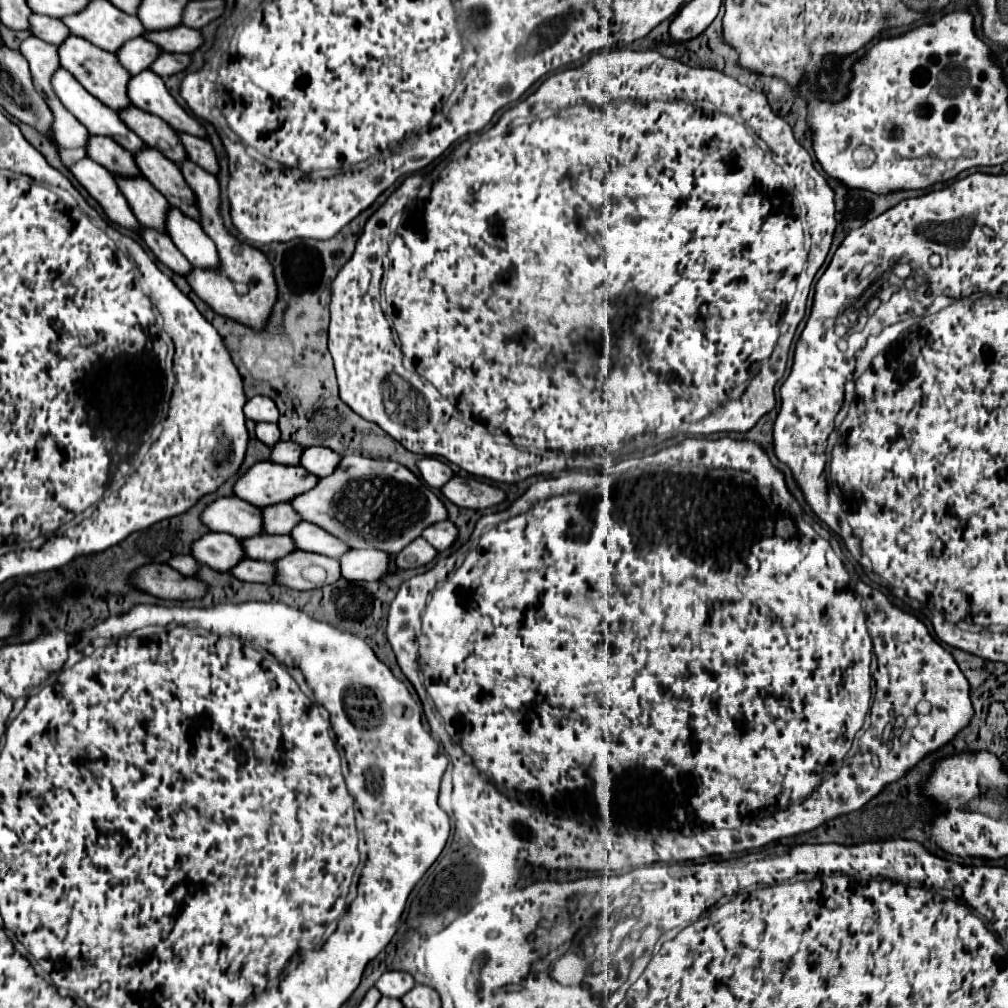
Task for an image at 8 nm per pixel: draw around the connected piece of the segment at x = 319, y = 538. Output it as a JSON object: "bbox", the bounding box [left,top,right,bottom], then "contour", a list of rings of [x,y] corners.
{"bbox":[289,521,349,557],"contour":[[[307,521],[297,523],[297,527],[293,527],[289,537],[293,539],[297,549],[327,555],[327,557],[339,557],[349,549],[343,541],[335,539],[333,535],[329,535],[321,527],[313,525],[313,523],[307,523]]]}

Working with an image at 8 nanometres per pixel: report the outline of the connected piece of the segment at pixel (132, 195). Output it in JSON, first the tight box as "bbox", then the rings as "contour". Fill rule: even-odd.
{"bbox":[115,175,167,231],"contour":[[[115,175],[115,181],[139,223],[165,231],[167,199],[143,175],[135,175],[133,179],[125,175]]]}

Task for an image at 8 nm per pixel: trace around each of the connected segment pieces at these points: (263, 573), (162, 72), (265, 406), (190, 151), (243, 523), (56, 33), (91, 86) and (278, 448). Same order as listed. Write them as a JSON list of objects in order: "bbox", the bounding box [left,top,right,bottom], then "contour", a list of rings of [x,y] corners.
[{"bbox":[229,559,273,583],"contour":[[[243,559],[237,563],[237,567],[231,567],[229,571],[239,581],[253,581],[253,583],[273,583],[273,563],[267,561],[253,561]]]},{"bbox":[151,53,189,79],"contour":[[[161,53],[153,63],[151,63],[151,71],[157,73],[159,77],[167,79],[169,75],[173,73],[179,73],[183,71],[185,67],[189,65],[189,55],[183,55],[183,53]]]},{"bbox":[243,395,279,423],"contour":[[[255,395],[255,397],[247,399],[243,411],[245,411],[245,417],[255,423],[257,421],[269,421],[269,423],[273,421],[275,423],[279,417],[279,411],[277,411],[273,399],[269,399],[265,395]]]},{"bbox":[177,133,219,173],"contour":[[[177,133],[185,151],[187,151],[187,157],[191,161],[195,161],[197,165],[201,165],[205,171],[211,171],[211,173],[217,173],[219,171],[219,165],[217,165],[217,159],[215,159],[215,153],[213,153],[213,147],[207,139],[201,139],[201,137],[193,137],[189,133]]]},{"bbox":[201,497,263,539],"contour":[[[219,497],[213,503],[209,503],[201,513],[201,523],[209,531],[229,533],[237,539],[263,533],[261,509],[237,497]]]},{"bbox":[29,13,69,45],"contour":[[[33,13],[29,17],[29,31],[35,37],[39,37],[47,43],[53,43],[53,45],[59,45],[69,35],[69,29],[63,25],[61,19],[45,17],[45,15],[39,15],[39,13]]]},{"bbox":[59,35,131,111],"contour":[[[69,35],[59,45],[59,59],[61,59],[61,67],[67,69],[93,97],[97,97],[107,107],[119,111],[119,107],[127,107],[131,103],[127,97],[127,81],[131,75],[119,65],[119,61],[113,53],[107,53],[105,49],[95,47],[87,39]]]},{"bbox":[269,441,303,465],"contour":[[[279,441],[277,445],[271,447],[269,459],[273,463],[281,463],[281,465],[297,465],[301,453],[303,453],[301,445],[291,443],[291,441]]]}]

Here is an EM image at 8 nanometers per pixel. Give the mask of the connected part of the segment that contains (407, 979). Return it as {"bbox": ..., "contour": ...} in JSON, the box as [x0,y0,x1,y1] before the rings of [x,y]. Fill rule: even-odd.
{"bbox":[375,971,415,999],"contour":[[[387,971],[375,983],[375,987],[381,991],[381,995],[397,997],[397,999],[401,999],[413,985],[415,985],[413,977],[405,971]]]}

